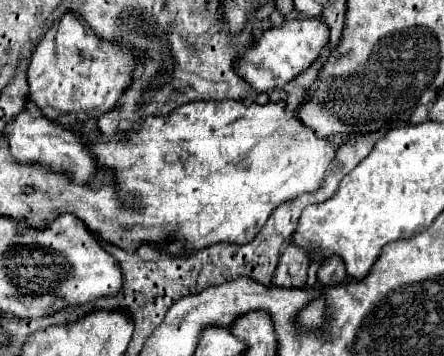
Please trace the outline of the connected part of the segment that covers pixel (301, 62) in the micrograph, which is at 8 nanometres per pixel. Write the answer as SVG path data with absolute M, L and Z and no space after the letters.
M317 18L285 20L281 26L271 26L269 30L265 30L261 38L241 50L243 56L235 60L235 72L239 72L239 76L243 76L247 84L251 84L251 88L255 88L257 92L269 92L291 82L299 72L311 66L311 62L327 44L327 38L327 26Z

